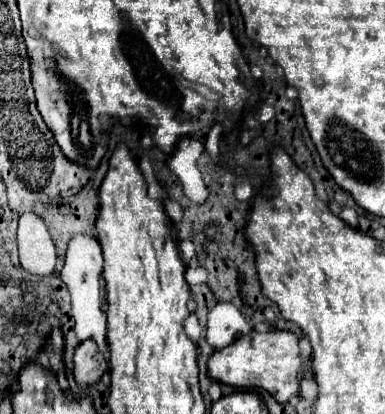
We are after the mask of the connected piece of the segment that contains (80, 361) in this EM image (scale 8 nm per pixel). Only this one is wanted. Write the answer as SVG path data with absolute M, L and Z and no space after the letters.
M86 339L76 347L74 353L74 379L80 385L96 383L108 369L106 357L100 353L94 339Z

